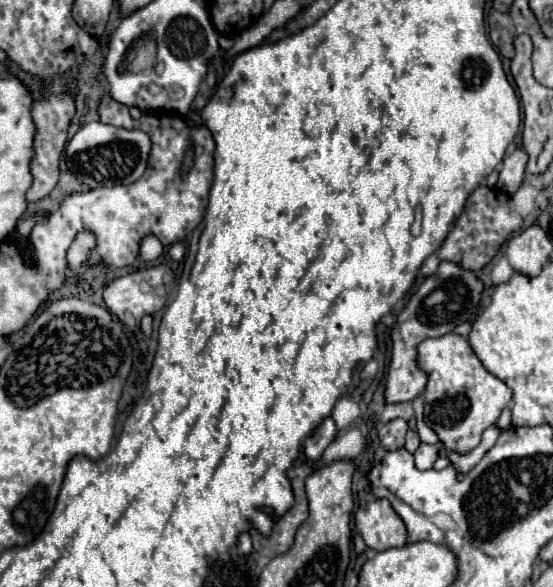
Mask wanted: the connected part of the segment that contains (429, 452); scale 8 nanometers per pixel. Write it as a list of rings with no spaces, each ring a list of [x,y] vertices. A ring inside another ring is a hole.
[[[421,444],[417,448],[417,452],[413,454],[415,458],[415,466],[419,470],[429,470],[433,466],[433,462],[437,460],[437,446],[431,446],[431,444]]]

